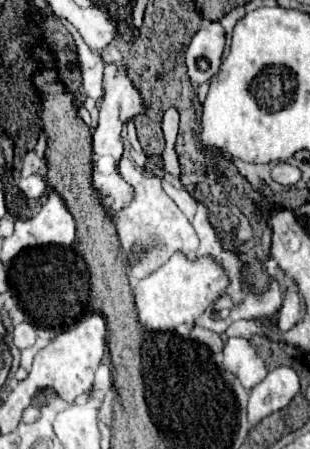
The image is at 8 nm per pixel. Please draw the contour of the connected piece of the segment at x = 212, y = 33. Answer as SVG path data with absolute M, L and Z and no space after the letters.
M203 20L201 28L187 48L187 72L195 86L207 82L219 72L225 48L225 30L219 22Z

